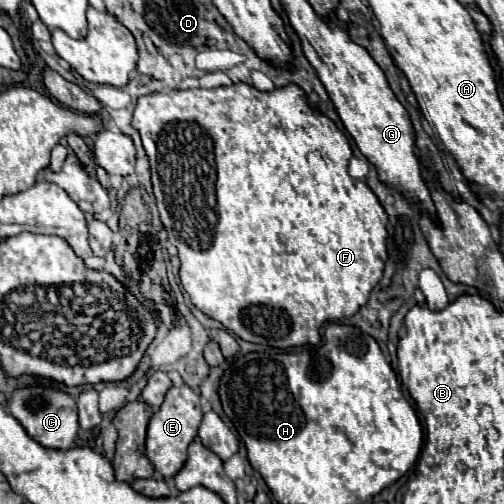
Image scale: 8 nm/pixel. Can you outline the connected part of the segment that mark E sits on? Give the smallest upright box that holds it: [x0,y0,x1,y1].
[146,385,202,477]

